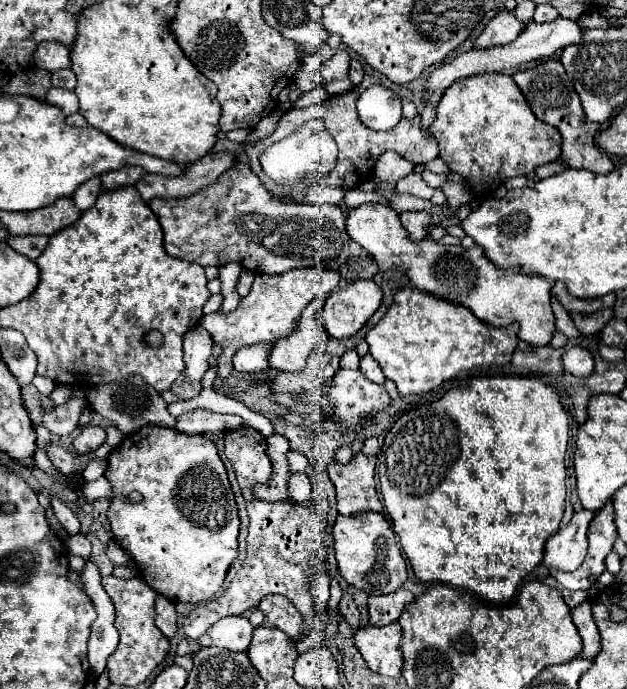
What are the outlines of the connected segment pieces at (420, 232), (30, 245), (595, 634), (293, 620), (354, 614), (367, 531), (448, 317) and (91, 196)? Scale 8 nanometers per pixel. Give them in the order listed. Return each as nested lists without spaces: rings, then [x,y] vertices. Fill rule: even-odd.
[[[403,212],[399,214],[401,224],[407,228],[411,240],[419,242],[429,234],[431,228],[431,214],[429,212]]]
[[[19,236],[19,238],[11,238],[7,242],[15,252],[27,256],[29,260],[35,260],[45,250],[47,240],[49,240],[47,236]]]
[[[585,600],[579,606],[575,606],[571,610],[571,618],[573,618],[573,624],[577,626],[577,630],[579,630],[581,638],[583,638],[581,656],[595,658],[601,644],[599,644],[599,630],[595,626],[595,620],[593,620],[593,614],[591,614],[591,602]]]
[[[279,594],[265,596],[257,608],[265,614],[265,622],[269,626],[281,628],[283,632],[287,632],[289,638],[297,640],[307,634],[307,624],[303,616],[295,610],[295,606],[285,596]]]
[[[345,592],[343,596],[341,596],[341,602],[339,602],[339,614],[353,626],[353,628],[357,628],[359,626],[359,610],[357,610],[357,604],[353,602],[353,598]]]
[[[359,512],[353,516],[337,516],[333,536],[339,572],[351,586],[367,594],[391,594],[407,580],[407,564],[383,514]]]
[[[403,288],[395,294],[387,314],[367,332],[371,356],[379,362],[383,374],[397,384],[401,396],[427,394],[459,372],[477,366],[505,366],[517,348],[517,328],[514,322],[505,328],[483,324],[463,306],[439,300],[415,288]]]
[[[97,176],[97,180],[93,178],[93,180],[87,180],[85,184],[81,184],[77,190],[75,190],[75,194],[73,194],[73,202],[77,204],[77,208],[81,210],[81,212],[85,212],[87,208],[91,208],[93,204],[95,204],[95,200],[97,200],[97,196],[95,194],[99,194],[101,192],[101,180],[99,180],[99,176]],[[95,186],[97,186],[97,192],[95,192]]]

